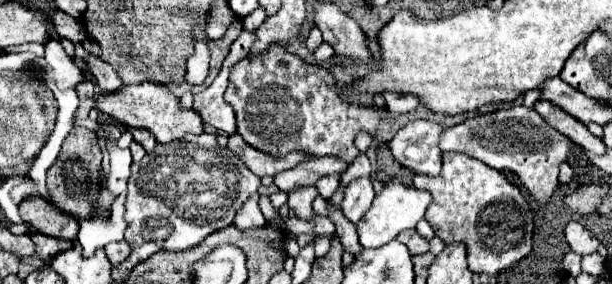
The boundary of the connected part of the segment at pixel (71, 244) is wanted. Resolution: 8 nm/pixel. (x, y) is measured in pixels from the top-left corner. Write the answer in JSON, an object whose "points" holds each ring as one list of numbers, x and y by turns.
{"points":[[33,232,31,234,31,240,35,244,35,254,45,262,49,264,53,256,57,256,59,252,65,252,69,248,75,248,79,246,77,240,59,240,59,238,51,238,51,236,45,236,39,232]]}

